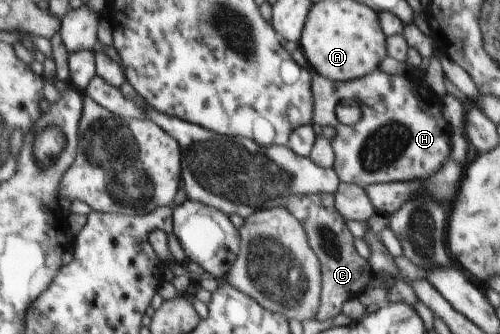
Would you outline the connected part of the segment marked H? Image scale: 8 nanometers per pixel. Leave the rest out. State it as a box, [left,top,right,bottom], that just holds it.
[311,71,451,186]

